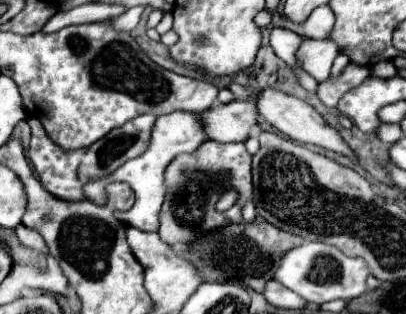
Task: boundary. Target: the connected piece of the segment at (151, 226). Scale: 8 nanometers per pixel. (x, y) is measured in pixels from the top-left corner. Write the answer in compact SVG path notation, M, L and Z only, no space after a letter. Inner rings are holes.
M174 110L172 114L164 114L164 116L158 116L156 124L154 124L154 130L152 130L152 140L150 140L150 146L148 150L134 158L134 160L128 160L126 164L122 164L116 172L112 172L110 176L106 178L100 178L100 180L94 180L94 182L88 182L84 192L86 196L96 202L96 204L106 204L106 186L112 184L112 182L128 182L130 188L134 190L136 194L136 202L132 206L132 210L126 210L120 216L120 220L128 226L134 226L138 230L144 230L144 232L154 232L158 230L160 222L158 222L158 214L160 214L160 206L164 202L164 170L166 166L172 162L172 158L176 158L178 154L184 154L184 152L194 152L196 148L200 148L202 142L206 142L208 136L204 134L204 128L200 124L200 114L188 114L184 110Z

